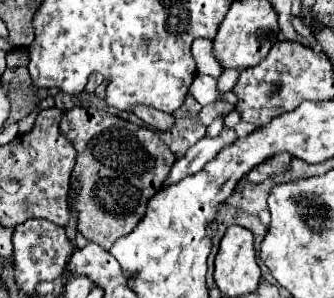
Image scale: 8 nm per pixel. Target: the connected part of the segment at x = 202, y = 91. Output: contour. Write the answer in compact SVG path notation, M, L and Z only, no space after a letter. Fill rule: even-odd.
M197 74L197 78L193 80L191 84L191 94L193 98L207 106L207 104L215 104L215 102L229 102L229 104L235 104L235 98L233 94L223 94L217 90L217 80L207 76L207 74Z

